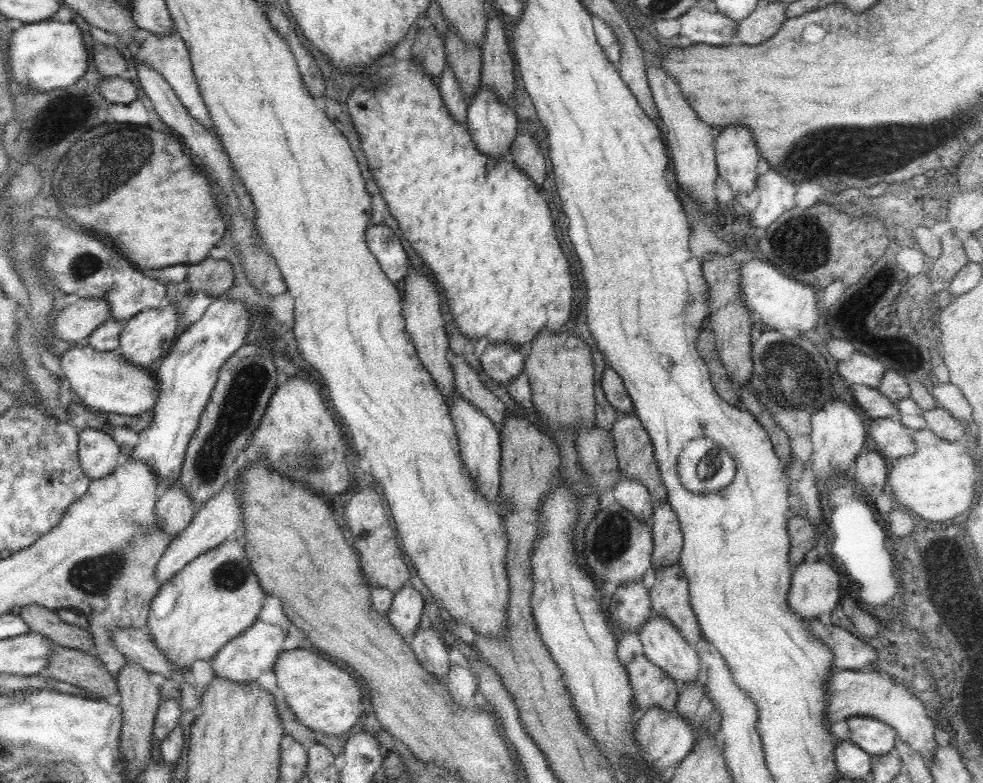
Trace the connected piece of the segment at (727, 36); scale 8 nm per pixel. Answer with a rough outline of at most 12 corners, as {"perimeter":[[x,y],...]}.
{"perimeter":[[695,4],[678,33],[695,44],[722,46],[735,38],[735,21]]}

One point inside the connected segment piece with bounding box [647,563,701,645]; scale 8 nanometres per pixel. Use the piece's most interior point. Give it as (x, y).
(668, 595)

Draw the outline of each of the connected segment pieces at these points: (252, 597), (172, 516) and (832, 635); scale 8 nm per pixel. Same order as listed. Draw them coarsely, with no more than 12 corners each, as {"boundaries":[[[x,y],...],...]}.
{"boundaries":[[[240,539],[163,582],[147,631],[176,675],[257,619]],[[177,482],[160,491],[157,524],[169,536],[181,532],[196,509]],[[831,623],[809,631],[831,650],[833,670],[859,671],[875,650]]]}

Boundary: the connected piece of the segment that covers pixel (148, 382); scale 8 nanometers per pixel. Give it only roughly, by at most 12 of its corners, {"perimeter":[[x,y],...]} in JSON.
{"perimeter":[[123,322],[63,352],[60,375],[90,409],[151,411],[154,367],[116,351]]}

